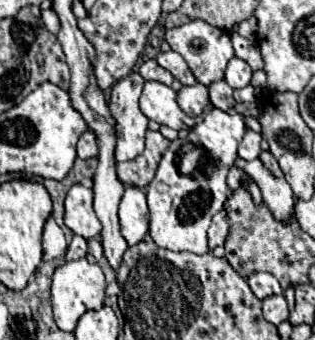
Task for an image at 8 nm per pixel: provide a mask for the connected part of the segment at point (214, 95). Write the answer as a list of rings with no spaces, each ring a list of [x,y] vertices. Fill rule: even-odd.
[[[215,81],[213,85],[209,85],[209,97],[211,97],[213,107],[223,109],[223,111],[229,111],[237,105],[233,99],[233,89],[229,89],[225,81]]]

